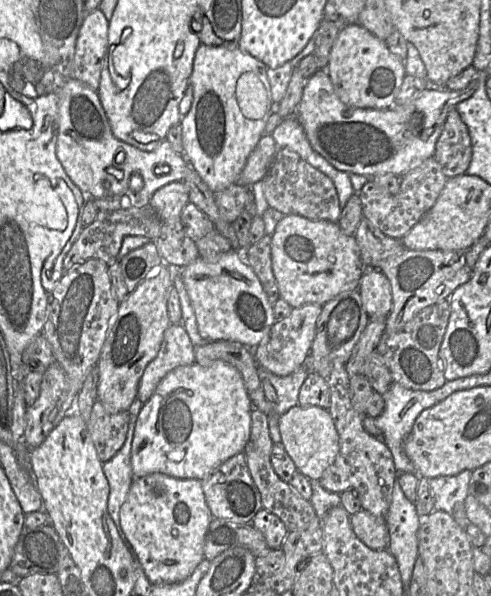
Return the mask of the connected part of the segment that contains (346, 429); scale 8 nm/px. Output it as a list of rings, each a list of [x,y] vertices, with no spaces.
[[[335,359],[318,374],[330,387],[331,405],[328,409],[339,435],[339,453],[319,479],[327,491],[341,494],[346,490],[356,491],[362,510],[375,516],[385,517],[392,502],[394,484],[398,477],[391,451],[379,438],[370,435],[363,426],[365,415],[360,414],[352,405],[350,395],[350,376],[345,360]]]

